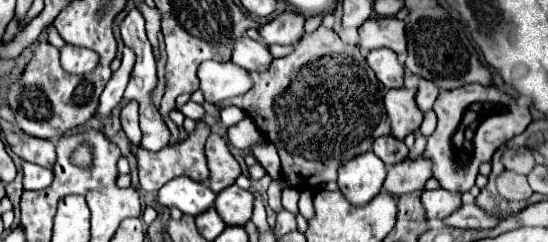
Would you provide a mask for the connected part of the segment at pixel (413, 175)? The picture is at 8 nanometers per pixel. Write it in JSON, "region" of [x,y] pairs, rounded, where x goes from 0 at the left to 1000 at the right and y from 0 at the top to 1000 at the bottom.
{"region":[[[765,649],[761,665],[732,665],[710,690],[699,789],[706,789],[717,814],[732,814],[754,789],[772,789],[783,731],[786,731],[786,690],[779,657]]]}

